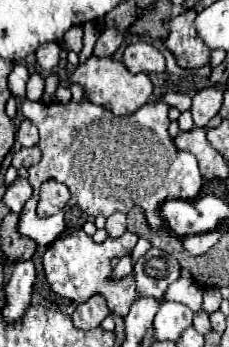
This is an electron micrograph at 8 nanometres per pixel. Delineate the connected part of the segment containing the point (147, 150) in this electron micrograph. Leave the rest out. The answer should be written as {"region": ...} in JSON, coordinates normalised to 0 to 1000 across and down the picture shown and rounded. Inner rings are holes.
{"region":[[[376,282],[358,294],[306,288],[297,300],[105,288],[105,340],[140,346],[175,375],[166,427],[183,432],[183,461],[122,484],[122,524],[140,530],[148,559],[87,611],[87,674],[140,686],[157,703],[227,703],[279,657],[288,605],[314,594],[349,594],[402,622],[480,622],[507,605],[559,611],[603,588],[629,599],[646,646],[690,657],[716,576],[856,571],[891,519],[856,450],[760,421],[734,386],[734,317],[742,305],[707,288],[664,288],[576,334],[507,334],[507,363],[489,363],[489,323],[410,305]],[[192,519],[262,519],[306,548],[297,588],[210,628],[157,617],[175,530]]]}

